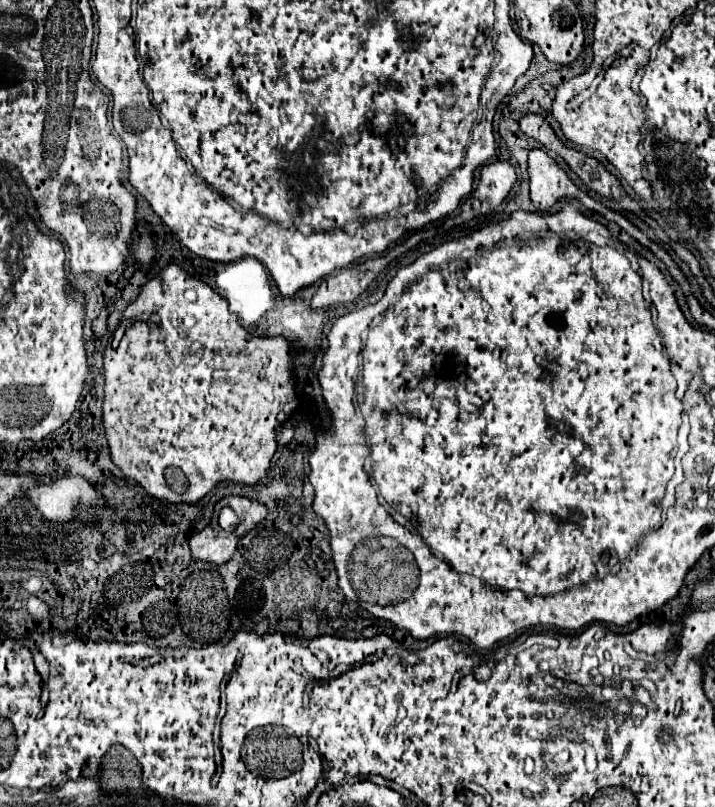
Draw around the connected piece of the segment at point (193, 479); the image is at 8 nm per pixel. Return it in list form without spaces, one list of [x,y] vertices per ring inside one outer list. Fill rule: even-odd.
[[[170,263],[142,287],[138,299],[126,308],[122,317],[126,331],[118,347],[108,345],[106,349],[104,429],[110,455],[122,473],[138,481],[152,497],[170,503],[196,503],[220,481],[256,485],[266,477],[276,451],[278,413],[292,413],[298,407],[290,343],[284,337],[262,339],[250,335],[238,325],[236,315],[226,305],[206,283],[188,277],[178,265]],[[216,369],[224,369],[226,377],[214,379],[212,373]],[[168,467],[184,473],[172,475],[172,485],[164,477]]]

